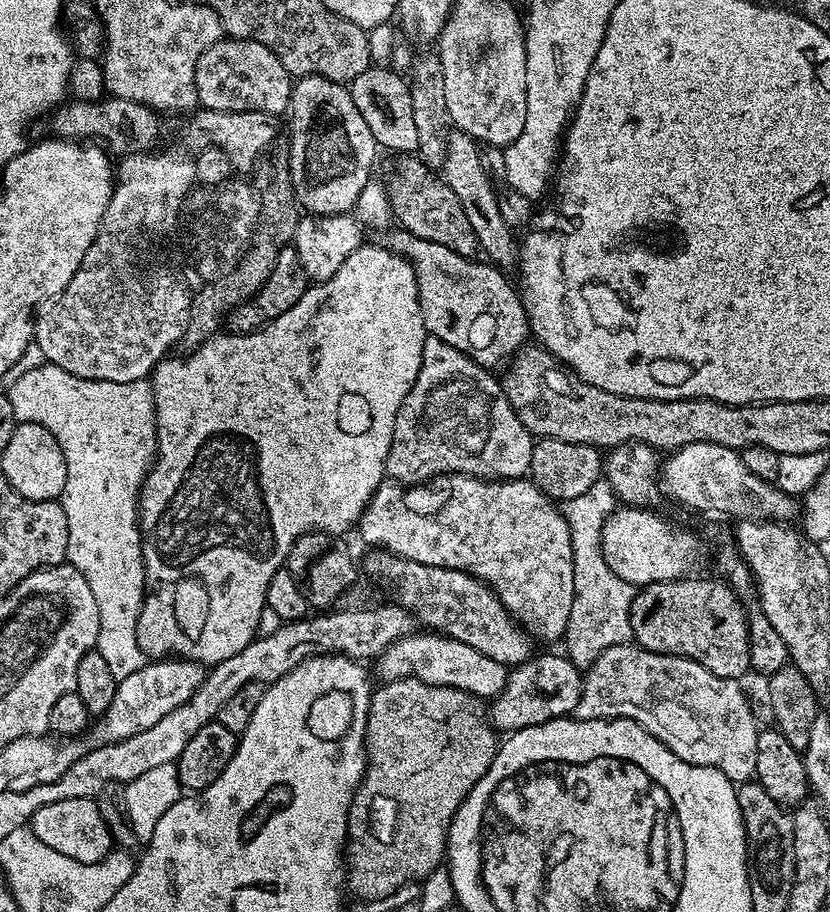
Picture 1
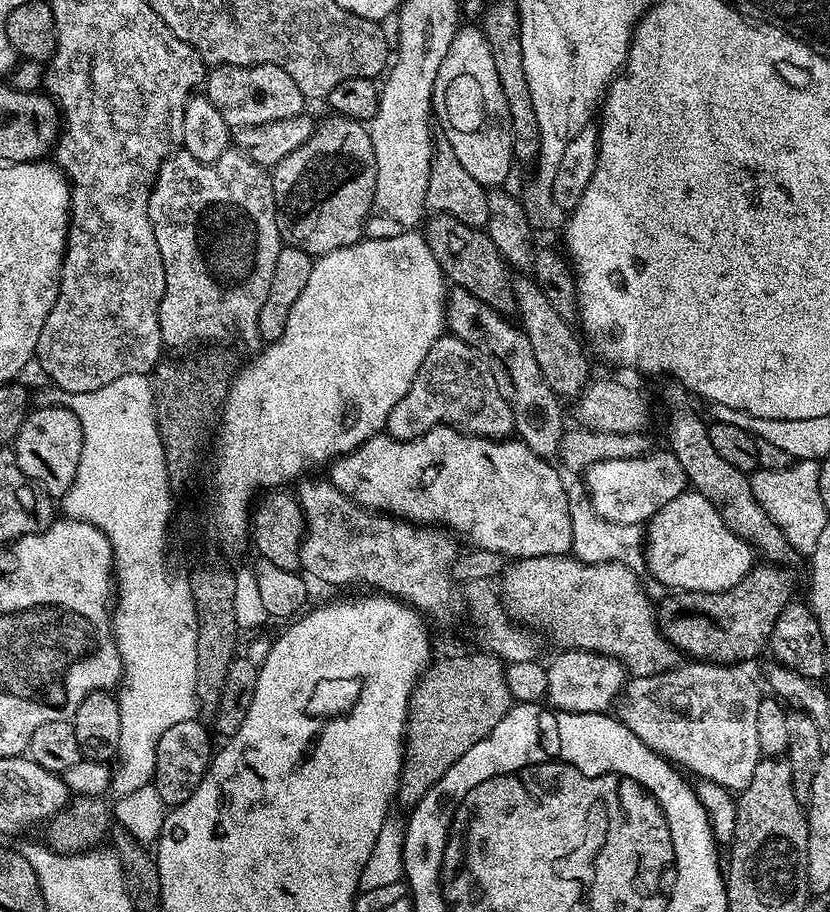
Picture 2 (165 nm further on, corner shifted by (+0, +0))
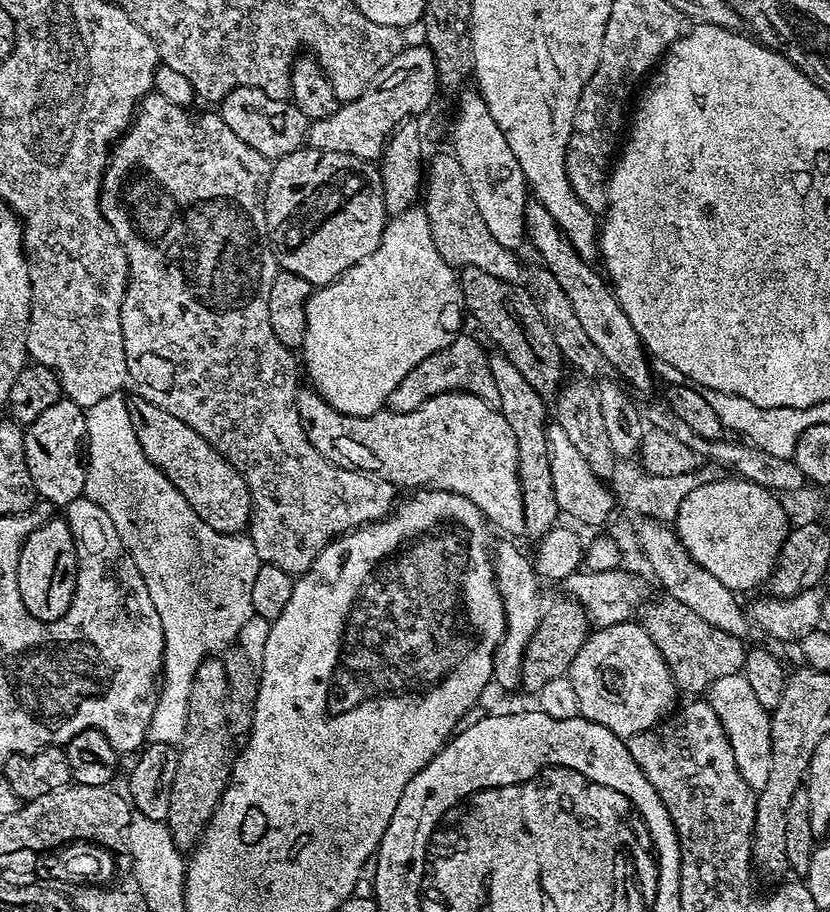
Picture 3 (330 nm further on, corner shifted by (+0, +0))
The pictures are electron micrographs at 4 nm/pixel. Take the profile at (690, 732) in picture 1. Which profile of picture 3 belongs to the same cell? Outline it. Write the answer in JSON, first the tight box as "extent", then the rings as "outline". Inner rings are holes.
{"extent":[706,674,772,790],"outline":[[[743,674],[722,678],[708,689],[706,701],[724,723],[742,778],[746,778],[746,782],[754,790],[764,788],[770,779],[772,765],[772,718],[762,702],[758,702],[750,682],[746,682]]]}

